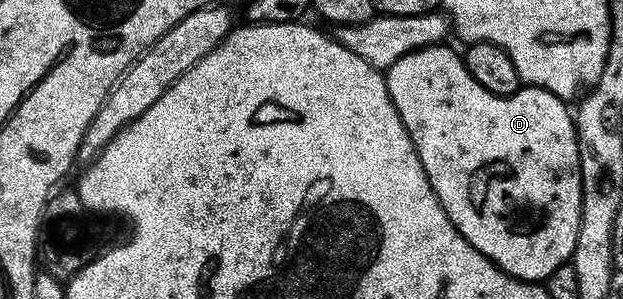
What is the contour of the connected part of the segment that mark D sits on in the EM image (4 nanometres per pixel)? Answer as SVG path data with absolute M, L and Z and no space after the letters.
M436 45L434 47L422 47L413 53L405 53L405 57L401 57L401 61L393 61L393 65L387 68L385 72L387 88L389 89L389 97L393 101L393 105L397 109L397 113L401 117L401 121L409 133L409 137L417 149L417 157L425 169L425 177L429 177L429 185L433 189L433 193L437 193L437 201L441 201L441 209L445 209L445 213L449 217L449 221L453 221L453 225L461 233L461 237L465 237L465 241L469 241L469 245L473 245L473 249L477 249L485 257L489 257L489 261L493 261L497 264L505 274L512 275L515 279L524 279L526 283L539 283L540 281L545 281L558 266L566 264L568 260L570 260L571 254L574 253L575 246L577 245L577 233L579 232L579 226L581 225L583 186L581 185L581 165L579 164L579 142L575 136L575 121L572 112L569 110L568 104L564 102L564 100L558 99L553 93L549 93L540 87L523 85L520 86L518 91L514 91L511 95L494 95L485 89L481 89L481 85L477 85L477 81L473 81L473 77L469 73L469 69L465 69L462 54L460 54L458 50L455 52L453 48L447 46L448 45Z

